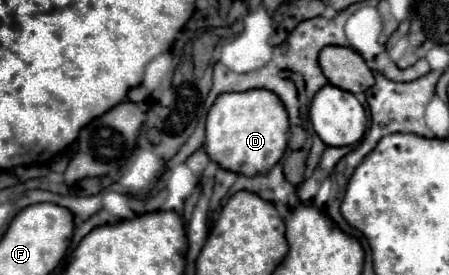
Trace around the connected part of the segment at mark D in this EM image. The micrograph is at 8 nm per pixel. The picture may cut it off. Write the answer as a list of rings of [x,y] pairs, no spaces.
[[[254,89],[246,93],[224,93],[208,111],[204,151],[226,171],[248,177],[268,173],[282,159],[286,139],[288,115],[284,105],[272,91]]]

